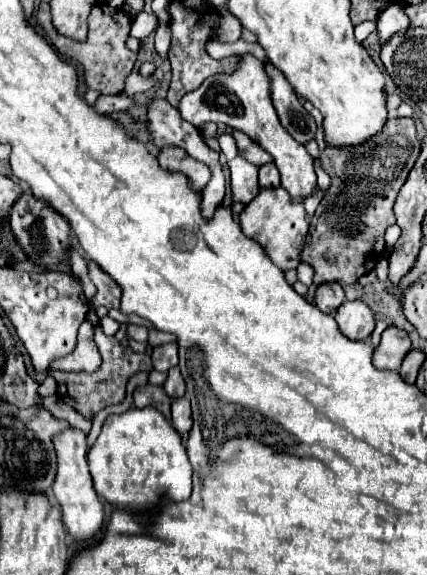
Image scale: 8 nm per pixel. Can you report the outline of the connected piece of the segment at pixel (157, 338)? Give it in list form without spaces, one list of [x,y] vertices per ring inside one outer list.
[[[154,329],[148,331],[150,347],[158,347],[158,345],[164,345],[164,343],[172,343],[172,341],[174,341],[174,335],[170,335],[170,333],[160,333],[160,331],[154,331]]]

